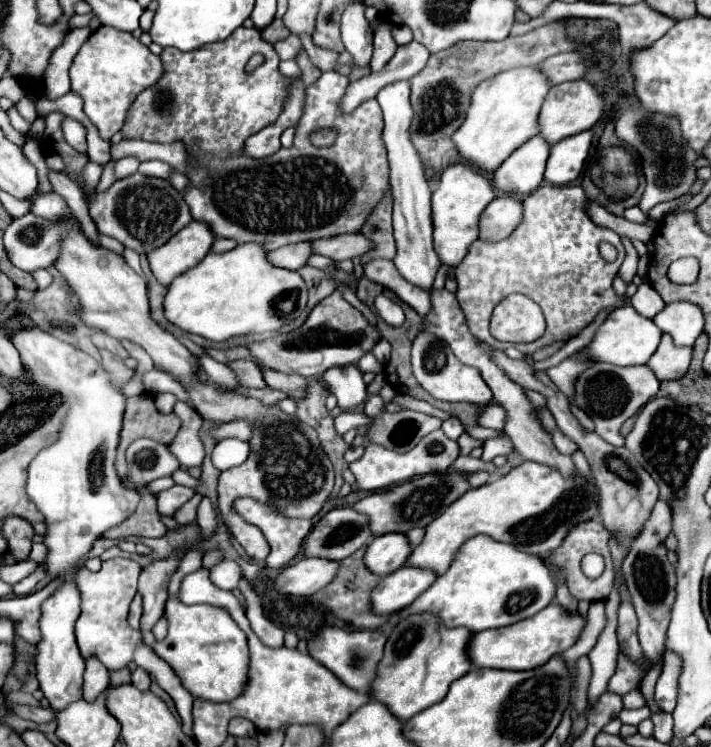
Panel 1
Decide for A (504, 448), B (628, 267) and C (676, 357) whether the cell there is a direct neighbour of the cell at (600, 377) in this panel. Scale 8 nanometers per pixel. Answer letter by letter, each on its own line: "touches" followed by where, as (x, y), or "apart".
A: apart
B: apart
C: touches (654, 372)

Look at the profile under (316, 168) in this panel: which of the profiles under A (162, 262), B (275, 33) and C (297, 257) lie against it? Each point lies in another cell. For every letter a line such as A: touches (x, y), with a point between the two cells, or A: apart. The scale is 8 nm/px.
A: touches (206, 224)
B: touches (264, 39)
C: touches (289, 244)

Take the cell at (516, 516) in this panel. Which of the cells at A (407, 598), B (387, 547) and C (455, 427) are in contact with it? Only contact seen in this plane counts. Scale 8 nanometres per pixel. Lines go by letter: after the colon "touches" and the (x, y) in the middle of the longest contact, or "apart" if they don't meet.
A: touches (423, 567)
B: touches (409, 556)
C: apart

